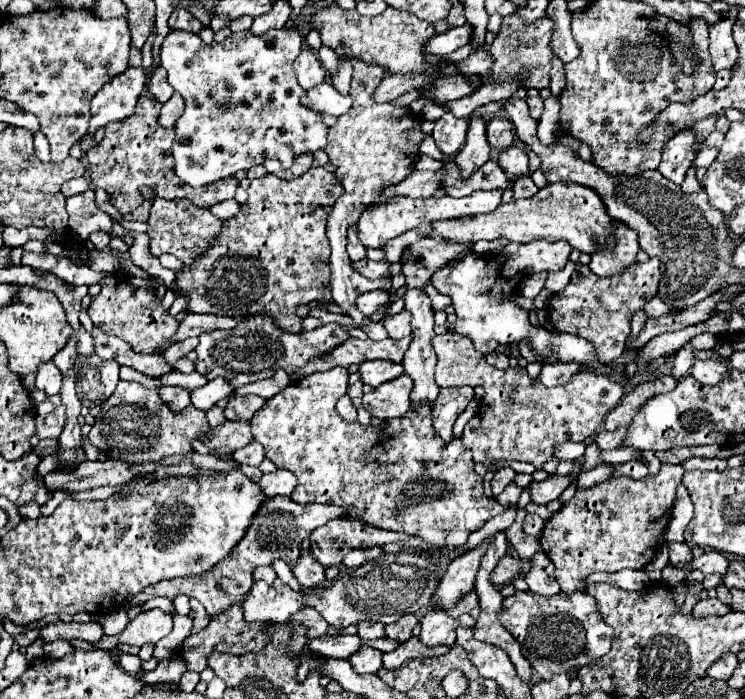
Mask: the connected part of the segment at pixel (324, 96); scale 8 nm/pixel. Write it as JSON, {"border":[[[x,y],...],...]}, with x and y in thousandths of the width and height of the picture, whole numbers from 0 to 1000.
{"border":[[[432,119],[416,130],[411,130],[411,136],[405,139],[405,147],[411,147],[411,153],[416,153],[419,159],[432,159],[440,165],[459,165],[472,153],[472,142],[464,136],[456,136],[446,119]]]}

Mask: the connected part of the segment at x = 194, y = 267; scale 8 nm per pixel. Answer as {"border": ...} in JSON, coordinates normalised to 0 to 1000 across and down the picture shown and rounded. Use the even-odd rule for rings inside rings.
{"border":[[[419,239],[416,245],[411,245],[411,250],[403,250],[403,253],[395,253],[389,259],[381,259],[370,250],[354,250],[349,256],[338,256],[336,268],[333,268],[333,288],[325,293],[325,302],[306,313],[301,322],[301,333],[287,345],[285,356],[268,368],[263,376],[258,376],[255,382],[247,379],[247,388],[244,391],[236,391],[236,408],[244,413],[244,419],[250,419],[255,425],[255,433],[252,433],[252,445],[258,448],[287,448],[287,451],[309,451],[309,454],[319,454],[319,451],[344,451],[344,448],[357,448],[368,456],[368,462],[373,468],[379,468],[381,474],[387,476],[403,476],[403,468],[405,468],[405,456],[397,451],[397,439],[405,436],[405,433],[413,433],[413,431],[430,431],[430,433],[448,433],[446,428],[446,411],[443,411],[443,353],[440,353],[440,339],[438,339],[438,313],[440,313],[440,305],[451,288],[451,282],[459,276],[459,270],[454,268],[454,262],[448,259],[448,250],[443,245],[438,245],[435,239]]]}

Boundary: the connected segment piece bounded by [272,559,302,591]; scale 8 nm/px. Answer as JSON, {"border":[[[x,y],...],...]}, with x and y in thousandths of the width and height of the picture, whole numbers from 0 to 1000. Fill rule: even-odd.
{"border":[[[370,800],[368,805],[365,805],[365,811],[368,811],[368,817],[370,817],[370,823],[379,828],[379,834],[384,834],[384,837],[389,837],[395,845],[403,845],[405,843],[405,837],[395,828],[395,820],[392,820],[392,814],[379,803],[379,800]]]}

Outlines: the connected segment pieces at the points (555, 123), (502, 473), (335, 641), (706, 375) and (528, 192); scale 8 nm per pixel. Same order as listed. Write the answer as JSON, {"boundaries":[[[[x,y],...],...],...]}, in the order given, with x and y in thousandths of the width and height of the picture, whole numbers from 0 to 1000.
{"boundaries":[[[[738,136],[733,144],[730,144],[730,159],[728,163],[728,170],[722,176],[722,199],[728,207],[744,207],[746,205],[746,193],[744,187],[752,182],[752,150],[749,150],[749,139]]],[[[674,668],[674,671],[668,671],[668,674],[663,677],[663,685],[660,685],[660,705],[663,705],[663,708],[674,705],[677,697],[679,697],[682,691],[687,691],[690,680],[693,680],[693,674],[690,674],[687,668]]],[[[438,908],[432,914],[416,917],[416,928],[443,943],[470,943],[470,937],[475,937],[486,923],[489,917],[481,908],[454,908],[454,911]]],[[[950,514],[950,516],[934,516],[926,536],[929,536],[932,542],[937,542],[940,548],[958,551],[958,548],[966,548],[966,545],[969,545],[969,539],[972,539],[974,531],[977,531],[977,522],[974,522],[974,519]]],[[[711,252],[697,253],[687,266],[689,275],[689,288],[693,288],[698,283],[709,283],[718,279],[723,270],[715,260]]]]}

